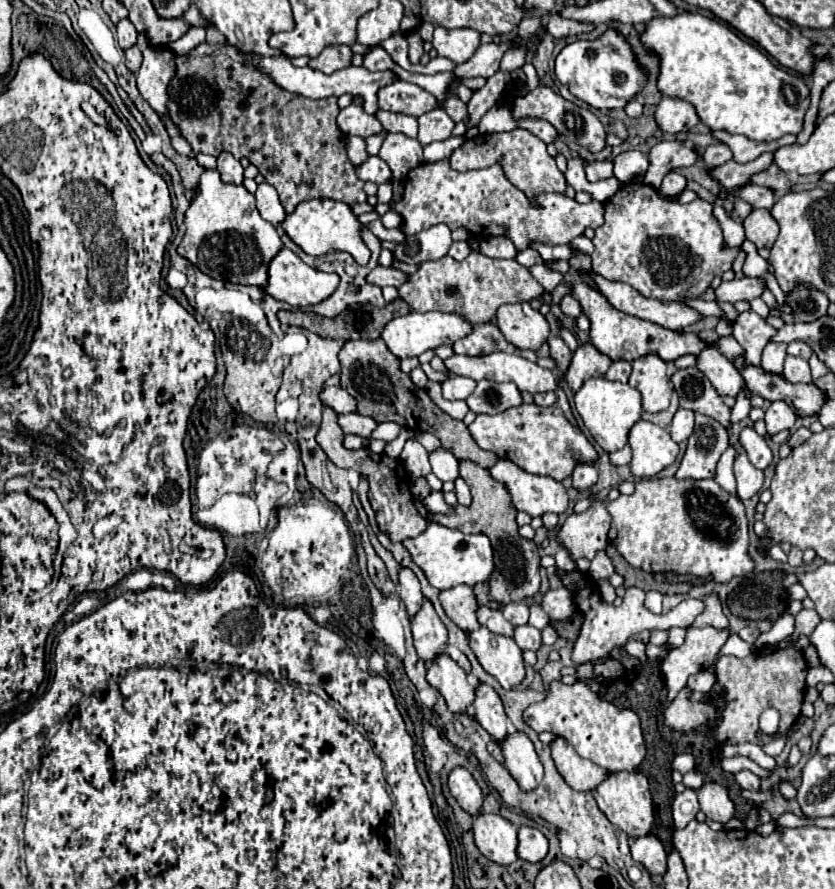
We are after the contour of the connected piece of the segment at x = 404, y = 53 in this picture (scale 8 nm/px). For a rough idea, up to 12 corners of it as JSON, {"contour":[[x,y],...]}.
{"contour":[[392,35],[380,45],[396,65],[416,71],[408,61],[408,43],[404,35]]}

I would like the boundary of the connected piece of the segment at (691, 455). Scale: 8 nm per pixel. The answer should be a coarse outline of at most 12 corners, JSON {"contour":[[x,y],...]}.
{"contour":[[696,413],[676,479],[714,479],[726,427]]}

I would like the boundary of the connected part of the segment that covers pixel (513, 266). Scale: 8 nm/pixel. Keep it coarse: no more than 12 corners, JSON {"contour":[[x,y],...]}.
{"contour":[[516,259],[422,263],[400,297],[474,325],[544,293]]}

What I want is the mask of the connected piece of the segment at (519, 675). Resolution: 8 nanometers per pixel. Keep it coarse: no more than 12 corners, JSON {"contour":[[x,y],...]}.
{"contour":[[480,627],[470,647],[506,691],[526,677],[514,639]]}

